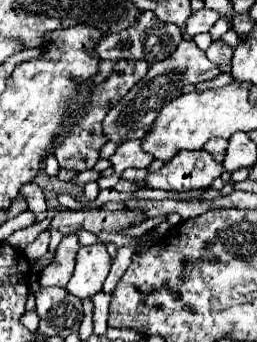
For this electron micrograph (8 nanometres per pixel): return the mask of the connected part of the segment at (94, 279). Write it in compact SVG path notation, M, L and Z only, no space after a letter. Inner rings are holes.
M92 244L82 246L76 256L76 268L74 274L66 286L66 290L80 300L92 298L102 290L102 284L110 270L110 256L106 252L104 244Z

